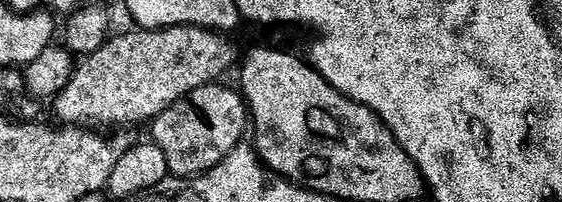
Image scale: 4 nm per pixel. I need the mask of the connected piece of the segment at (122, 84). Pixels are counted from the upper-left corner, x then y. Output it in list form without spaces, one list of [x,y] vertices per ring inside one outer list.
[[[175,25],[163,27],[160,31],[130,29],[127,35],[115,34],[107,38],[106,44],[96,49],[96,53],[81,60],[82,67],[80,63],[68,85],[53,100],[52,107],[62,122],[59,124],[89,125],[94,129],[134,127],[137,123],[146,122],[149,124],[188,93],[207,86],[211,81],[221,80],[218,78],[229,69],[230,62],[234,59],[234,47],[224,36],[218,34],[222,33],[205,27]]]

